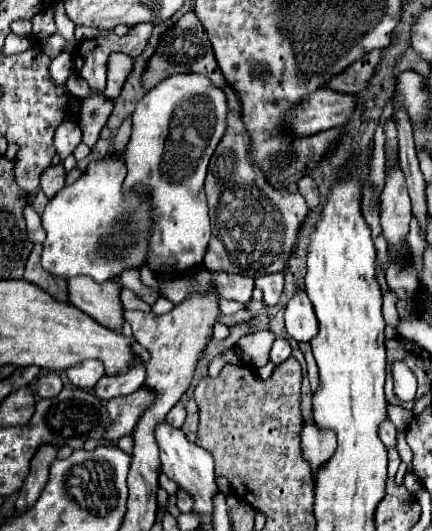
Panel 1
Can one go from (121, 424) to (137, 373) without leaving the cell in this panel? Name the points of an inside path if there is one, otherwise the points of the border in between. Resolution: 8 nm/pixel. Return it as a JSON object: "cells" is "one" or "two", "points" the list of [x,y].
{"cells":"two","points":[[107,401],[111,400],[112,398],[117,398],[118,396],[133,394],[138,388],[141,388],[144,385]]}

